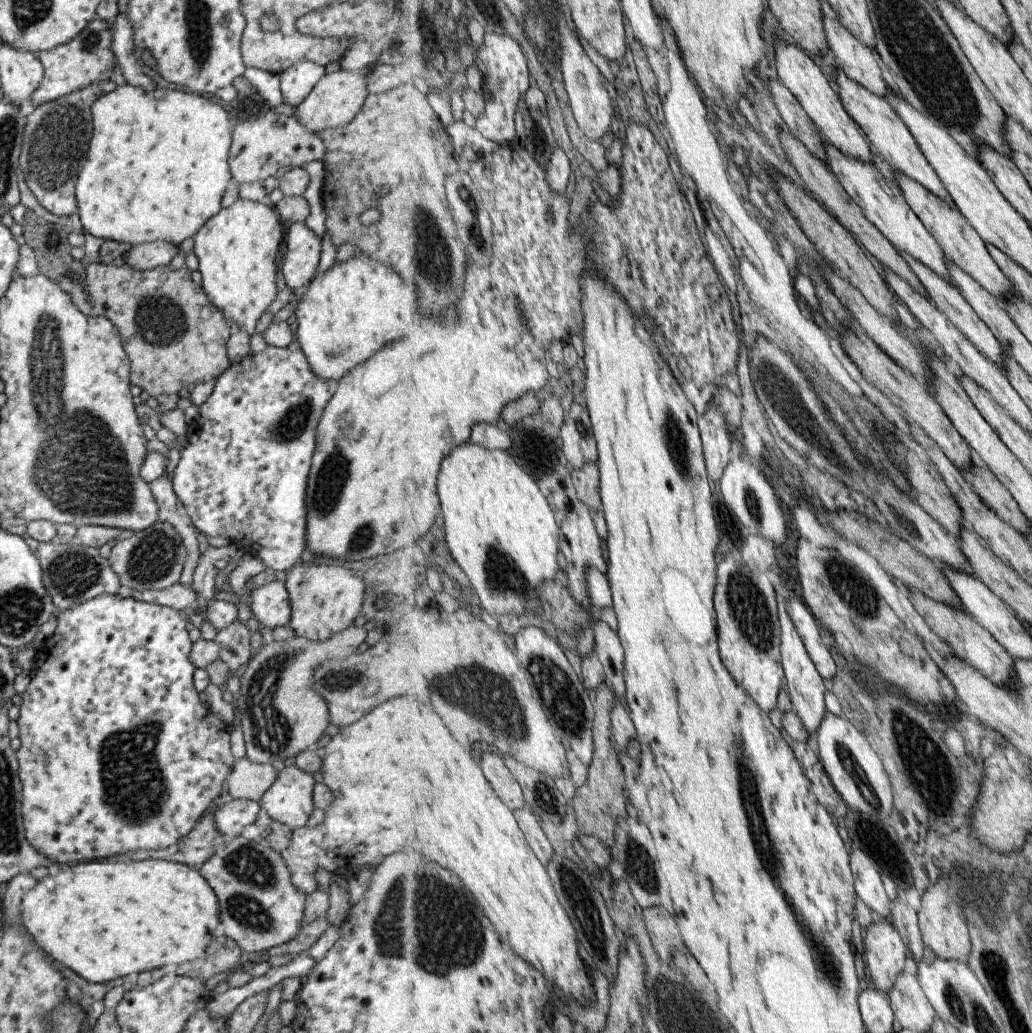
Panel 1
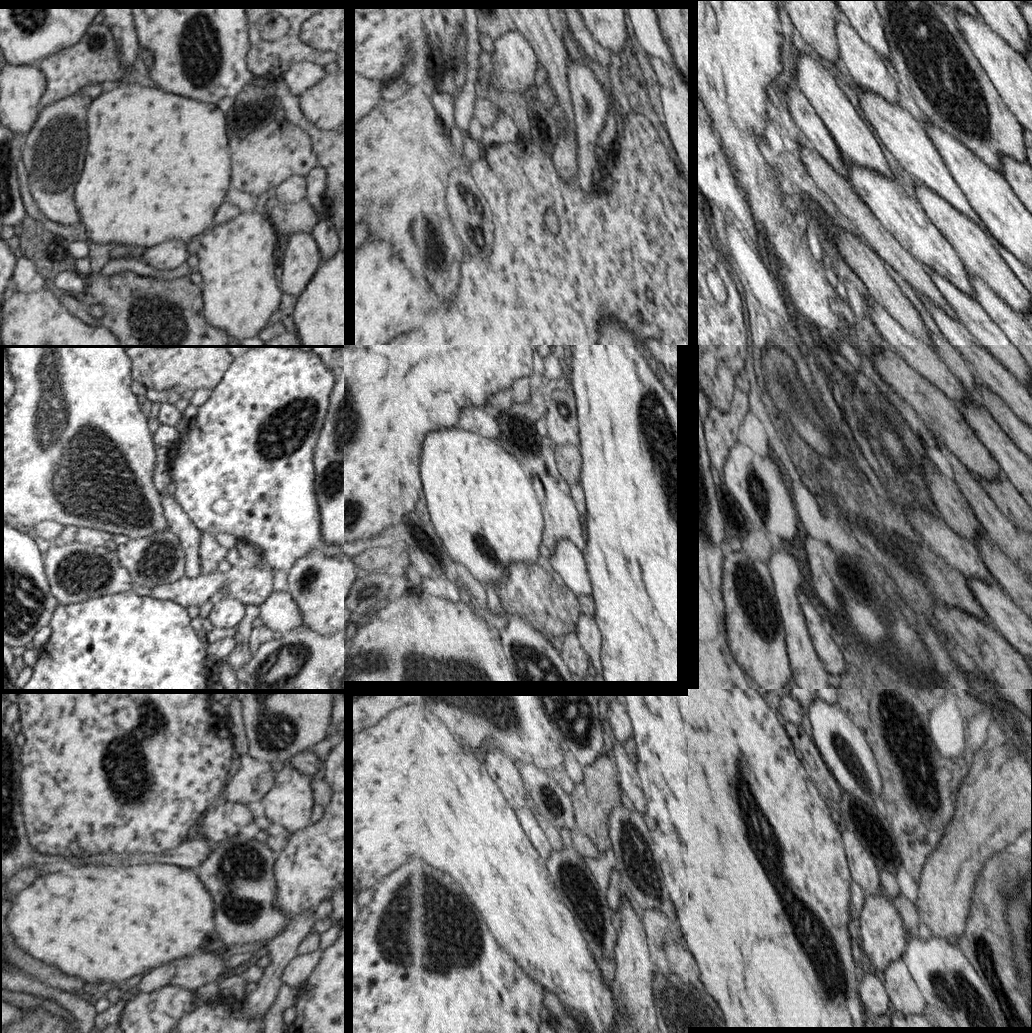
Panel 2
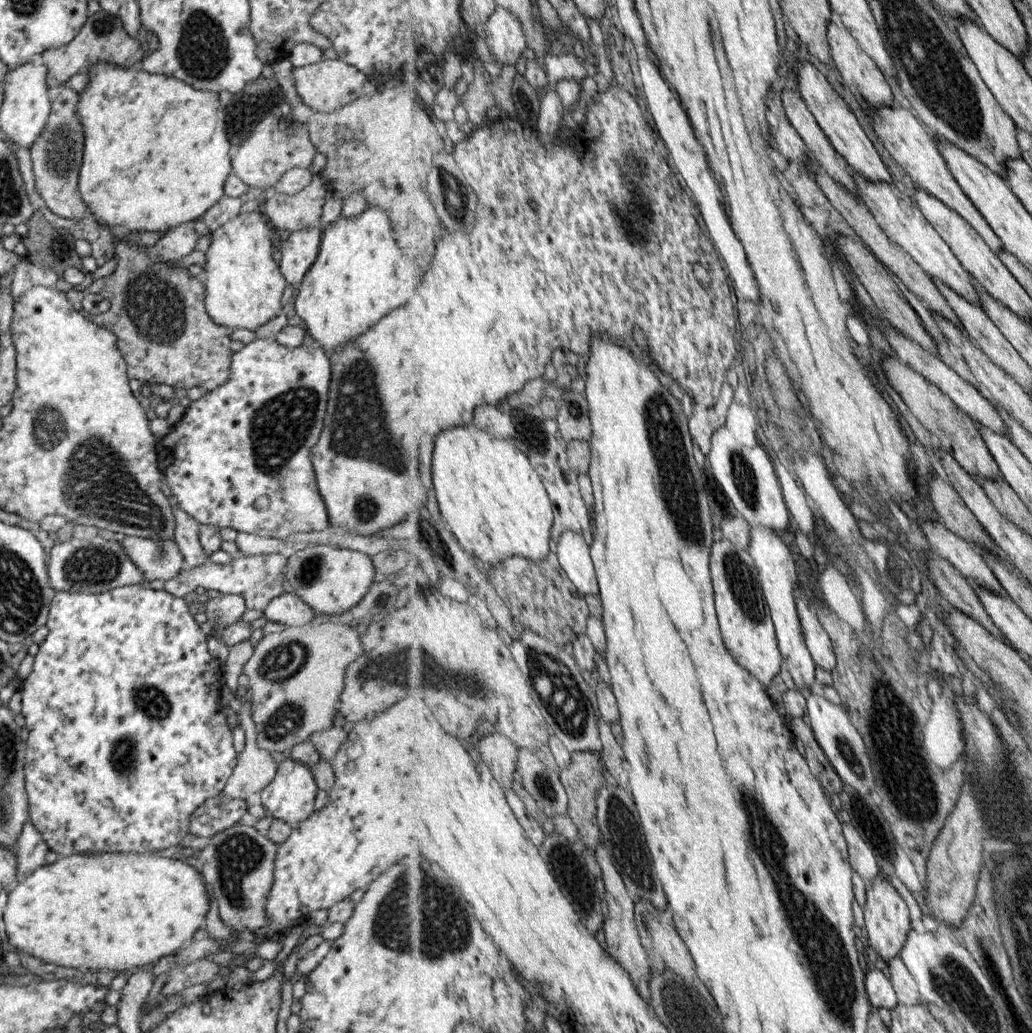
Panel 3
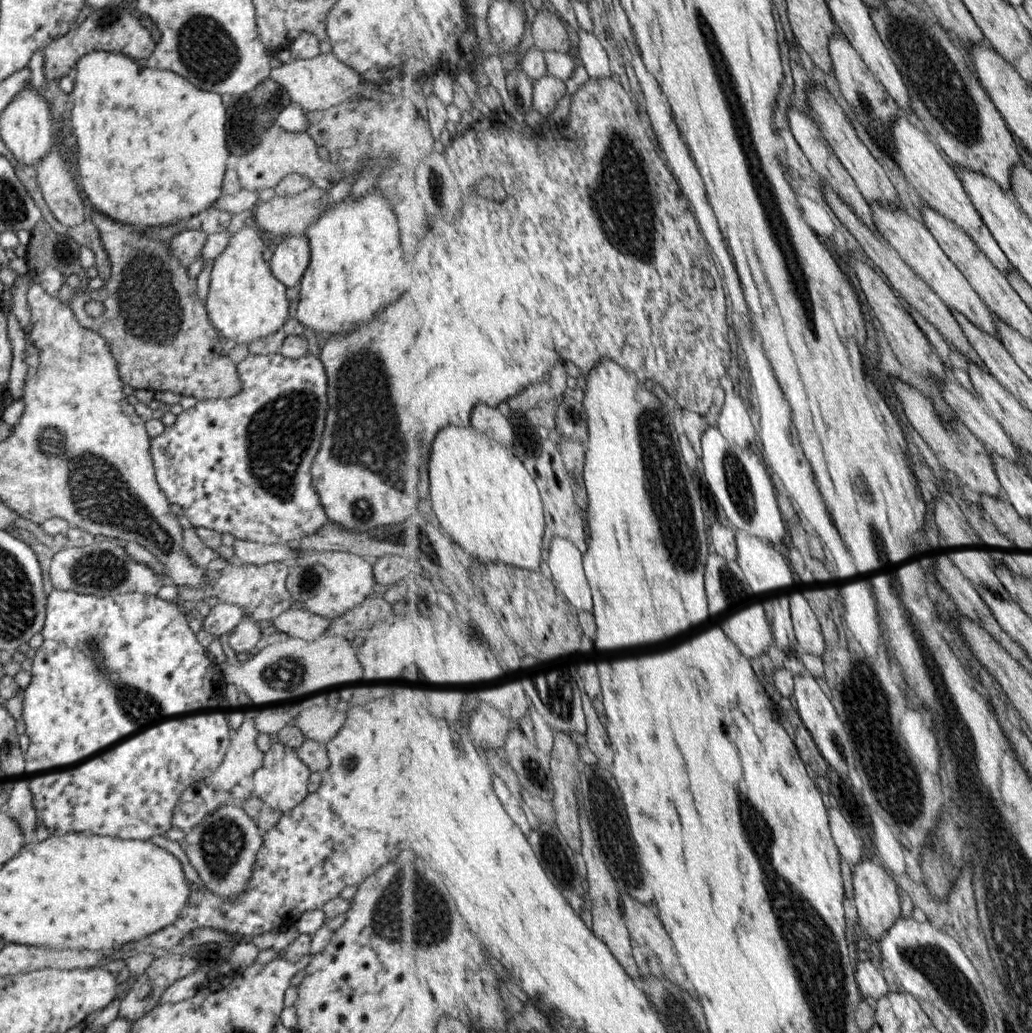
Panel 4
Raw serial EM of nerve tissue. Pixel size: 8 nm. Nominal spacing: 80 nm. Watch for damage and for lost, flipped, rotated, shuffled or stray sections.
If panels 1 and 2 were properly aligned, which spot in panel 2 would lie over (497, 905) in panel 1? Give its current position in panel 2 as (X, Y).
(505, 911)

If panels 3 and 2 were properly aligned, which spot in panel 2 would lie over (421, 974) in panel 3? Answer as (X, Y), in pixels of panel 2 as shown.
(423, 981)

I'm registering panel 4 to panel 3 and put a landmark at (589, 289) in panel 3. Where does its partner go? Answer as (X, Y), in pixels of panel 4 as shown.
(588, 296)

